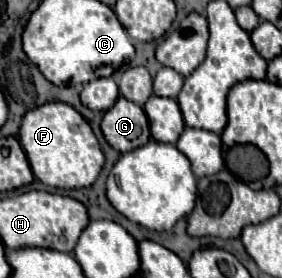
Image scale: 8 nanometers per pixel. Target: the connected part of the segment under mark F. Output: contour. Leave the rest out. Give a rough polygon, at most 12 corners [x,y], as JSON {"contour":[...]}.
{"contour":[[64,102],[28,112],[20,144],[54,188],[96,182],[104,152]]}

